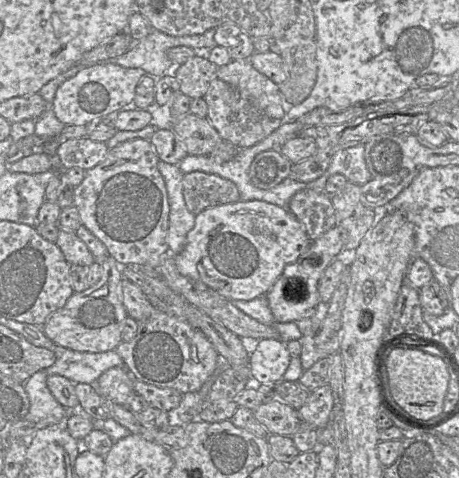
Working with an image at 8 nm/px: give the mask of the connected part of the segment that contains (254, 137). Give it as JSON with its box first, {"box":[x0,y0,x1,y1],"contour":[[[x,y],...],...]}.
{"box":[204,78,284,149],"contour":[[[218,78],[212,81],[204,99],[208,106],[208,120],[223,140],[239,149],[251,147],[262,141],[277,130],[284,121],[269,117],[242,96],[237,89]]]}

